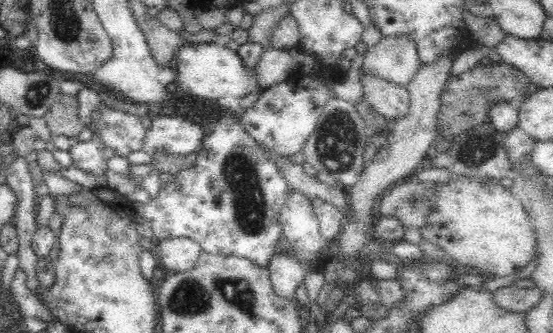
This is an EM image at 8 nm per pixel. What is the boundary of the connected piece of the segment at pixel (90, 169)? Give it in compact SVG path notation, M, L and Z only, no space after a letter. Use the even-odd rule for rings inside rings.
M93 139L73 143L68 150L73 161L70 167L87 171L87 173L95 173L95 175L103 175L108 168L102 149L103 146Z

